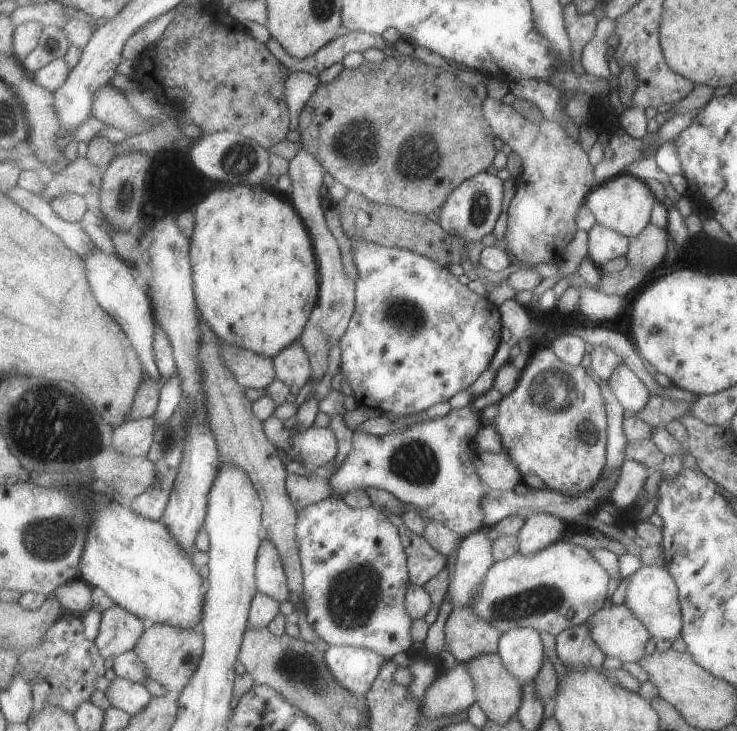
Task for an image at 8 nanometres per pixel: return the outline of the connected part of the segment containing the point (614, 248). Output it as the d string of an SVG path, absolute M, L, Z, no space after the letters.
M595 224L587 230L587 238L588 258L596 267L615 257L623 256L628 249L627 237L601 224Z

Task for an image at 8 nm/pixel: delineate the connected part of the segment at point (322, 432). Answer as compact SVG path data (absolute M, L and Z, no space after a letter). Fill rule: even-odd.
M311 426L292 437L292 456L314 468L325 466L339 454L339 442L330 427Z

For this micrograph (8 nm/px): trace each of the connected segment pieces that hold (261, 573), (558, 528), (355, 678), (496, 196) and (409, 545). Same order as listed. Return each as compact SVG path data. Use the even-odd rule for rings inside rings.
M264 532L262 545L259 548L256 578L258 592L265 592L267 596L273 596L281 604L291 598L291 589L281 552Z
M533 514L524 520L518 530L519 554L535 554L558 541L562 536L564 521L555 514Z
M330 645L326 650L327 666L330 666L331 672L335 675L335 680L343 688L347 688L359 696L366 696L367 692L371 690L375 679L383 668L383 660L385 657L381 654L363 647Z
M481 172L463 182L461 186L455 189L445 204L441 206L439 212L439 222L441 226L453 236L459 236L465 242L479 242L487 234L493 232L495 222L502 212L502 200L505 196L503 181L497 175L489 172Z
M404 523L398 529L408 554L411 582L417 586L423 586L447 566L447 556L435 550L427 537L415 534L415 531Z

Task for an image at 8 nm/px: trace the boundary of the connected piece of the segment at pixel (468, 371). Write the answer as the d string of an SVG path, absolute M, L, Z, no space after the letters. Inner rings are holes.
M351 238L351 252L353 255L353 263L356 266L358 276L356 279L356 310L353 315L351 324L340 341L342 349L340 368L341 373L346 378L348 385L354 392L352 403L375 409L378 412L392 412L397 417L406 415L417 415L421 410L427 410L433 404L448 401L461 390L467 390L489 366L491 360L499 348L499 306L494 306L487 297L479 296L477 292L473 292L469 286L461 284L459 278L449 273L447 267L405 248L395 248L395 246L383 246L383 244L375 244L375 242L366 242L363 238Z

